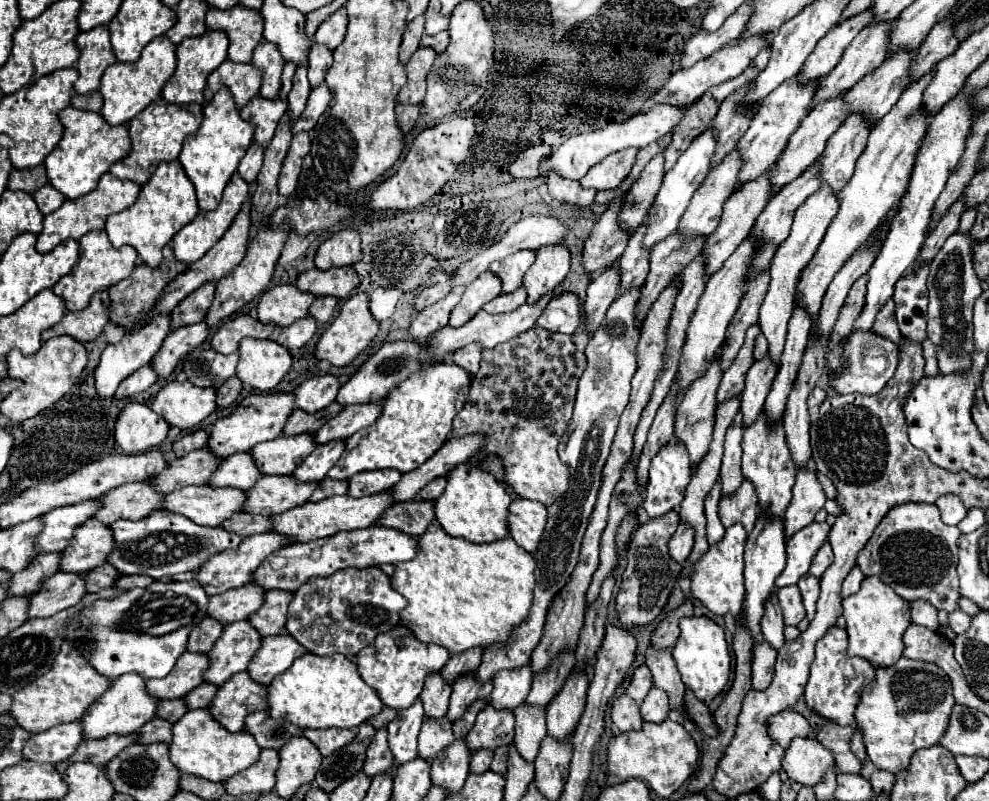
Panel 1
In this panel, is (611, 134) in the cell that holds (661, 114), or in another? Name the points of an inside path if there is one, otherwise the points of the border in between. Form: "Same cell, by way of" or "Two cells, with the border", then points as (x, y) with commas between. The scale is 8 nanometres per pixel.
Same cell, by way of (638, 128)

